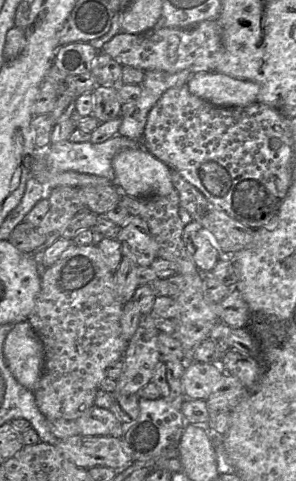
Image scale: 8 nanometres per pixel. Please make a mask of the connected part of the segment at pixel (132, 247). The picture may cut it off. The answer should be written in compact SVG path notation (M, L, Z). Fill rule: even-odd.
M130 215L116 239L121 244L122 256L132 259L139 266L150 267L158 257L157 244L148 225L138 216Z

